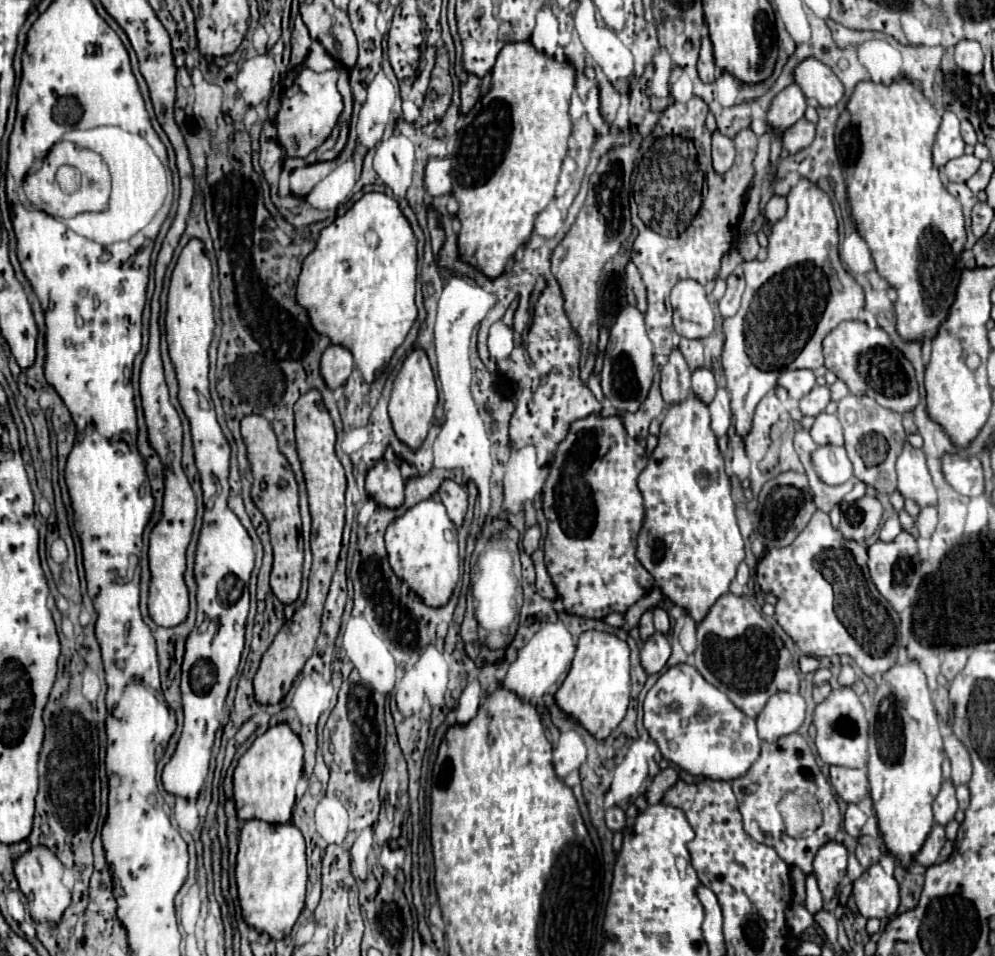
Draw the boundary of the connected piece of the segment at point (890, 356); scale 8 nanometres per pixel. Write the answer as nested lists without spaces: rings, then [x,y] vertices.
[[[842,321],[822,341],[822,353],[824,367],[832,371],[840,381],[844,381],[850,393],[868,395],[882,407],[898,413],[906,413],[916,407],[918,385],[914,379],[914,369],[908,359],[898,349],[894,349],[882,329],[870,329],[862,321]]]

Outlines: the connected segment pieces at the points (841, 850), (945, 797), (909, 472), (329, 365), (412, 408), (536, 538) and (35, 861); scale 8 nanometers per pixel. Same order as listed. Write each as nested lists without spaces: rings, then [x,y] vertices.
[[[830,841],[824,847],[820,847],[814,859],[814,875],[818,879],[818,887],[822,891],[824,901],[830,901],[836,895],[838,885],[846,877],[846,865],[848,851],[844,845]]]
[[[944,781],[938,797],[934,799],[934,819],[936,819],[936,823],[946,827],[954,819],[956,809],[958,809],[958,803],[956,803],[954,785],[950,781]]]
[[[906,443],[902,455],[896,461],[896,471],[898,471],[898,491],[902,493],[904,499],[912,499],[920,507],[936,505],[936,487],[928,473],[922,449],[914,449],[910,443]]]
[[[330,345],[320,361],[320,371],[322,377],[326,379],[326,385],[334,391],[338,387],[342,387],[346,383],[346,379],[350,377],[354,367],[352,355],[348,349],[340,347],[340,345]]]
[[[416,349],[406,357],[402,371],[396,375],[394,389],[392,389],[390,403],[388,403],[388,415],[390,415],[394,433],[412,451],[416,451],[422,445],[422,441],[426,439],[428,429],[432,425],[432,415],[434,415],[436,403],[438,403],[438,389],[436,389],[430,361],[422,349]]]
[[[534,525],[524,533],[524,539],[522,539],[524,553],[532,555],[538,549],[538,543],[540,543],[540,529],[538,529],[538,525]]]
[[[30,847],[24,855],[14,861],[14,873],[20,885],[20,891],[26,895],[30,905],[30,915],[34,921],[60,921],[62,913],[70,905],[70,889],[62,885],[62,863],[48,847]]]

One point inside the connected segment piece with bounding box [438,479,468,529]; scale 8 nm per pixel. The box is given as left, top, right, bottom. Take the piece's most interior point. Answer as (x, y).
(454, 498)

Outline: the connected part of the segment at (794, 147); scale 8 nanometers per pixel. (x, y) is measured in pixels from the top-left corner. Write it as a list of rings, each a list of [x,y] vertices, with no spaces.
[[[800,119],[798,123],[794,123],[794,127],[788,127],[784,131],[782,139],[784,149],[788,149],[790,153],[798,153],[802,147],[808,147],[814,141],[814,131],[816,131],[814,123],[810,123],[808,119]]]

